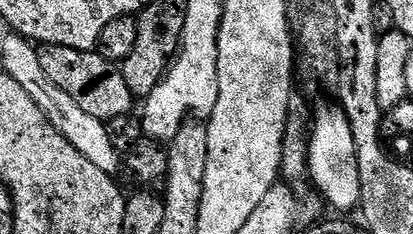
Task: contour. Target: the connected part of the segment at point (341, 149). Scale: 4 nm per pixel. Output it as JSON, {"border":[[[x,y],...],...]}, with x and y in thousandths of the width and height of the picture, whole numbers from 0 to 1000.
{"border":[[[804,449],[804,457],[780,457],[768,483],[763,470],[760,513],[755,526],[753,560],[748,564],[748,607],[746,607],[746,756],[748,769],[755,765],[758,782],[753,782],[768,816],[775,821],[777,846],[804,889],[804,880],[818,897],[818,910],[833,910],[823,902],[847,902],[852,893],[864,897],[874,880],[874,774],[872,774],[872,726],[867,722],[867,679],[864,654],[860,637],[860,603],[855,585],[855,556],[847,547],[845,509],[835,500],[835,483],[831,470],[821,462],[821,453]]]}

